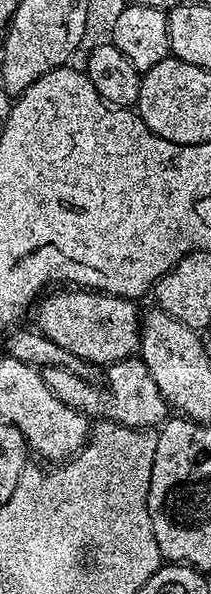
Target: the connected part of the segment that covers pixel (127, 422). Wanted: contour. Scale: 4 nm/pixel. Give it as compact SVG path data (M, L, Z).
M141 357L125 358L119 362L112 362L104 370L106 390L110 394L101 394L95 383L85 382L80 376L72 376L63 366L48 366L42 370L42 378L48 388L64 404L76 408L87 416L101 416L103 419L118 422L122 426L130 426L134 430L161 427L167 421L168 407L164 396L156 388L156 380L152 380L152 372L143 364Z

